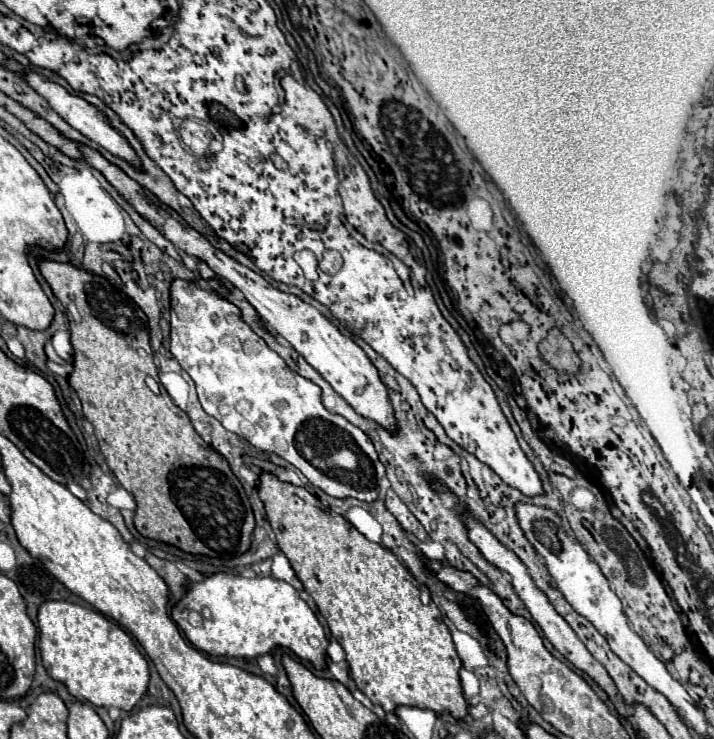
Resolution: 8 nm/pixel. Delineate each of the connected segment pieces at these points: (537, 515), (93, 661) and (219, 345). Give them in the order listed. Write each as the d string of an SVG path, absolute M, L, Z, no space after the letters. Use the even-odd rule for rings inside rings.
M516 503L516 517L518 517L522 531L526 531L526 533L532 531L532 523L536 519L550 519L558 525L556 511L552 511L548 507L538 507L538 505L532 505L532 503Z
M44 601L38 609L40 655L46 673L66 685L70 695L100 707L130 711L148 689L148 663L132 643L130 635L96 613L94 609L68 601Z
M176 279L172 283L172 309L170 309L170 353L178 359L182 369L194 379L198 399L208 415L218 419L228 431L236 433L238 437L244 437L254 447L276 453L288 463L292 463L296 469L300 469L306 479L320 487L324 493L332 497L354 497L360 501L374 501L378 499L378 481L384 479L384 465L378 459L378 453L368 439L364 431L348 423L340 415L332 415L324 409L320 397L322 391L316 383L300 377L292 369L286 367L286 363L278 357L278 353L270 351L266 343L242 321L240 309L232 305L230 301L218 297L216 293L204 291L194 283ZM342 447L354 447L358 453L358 467L348 471L338 465L324 467L330 453L338 453Z

